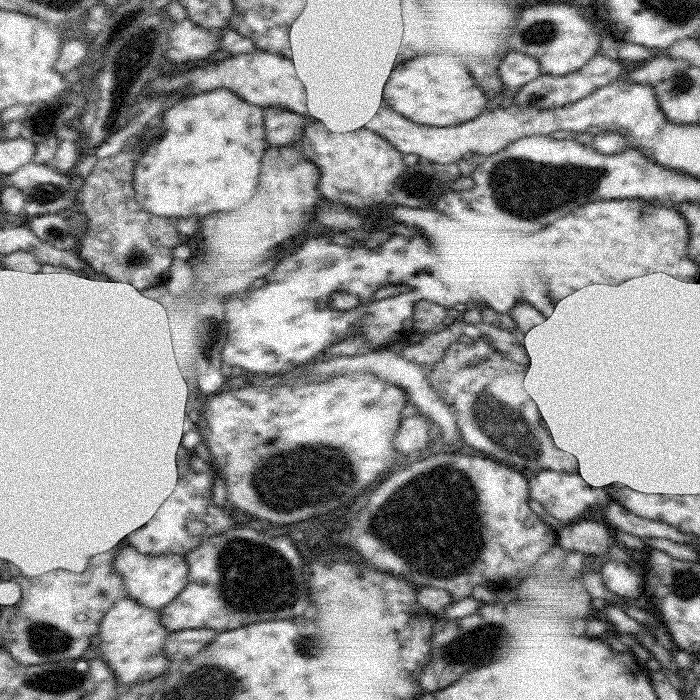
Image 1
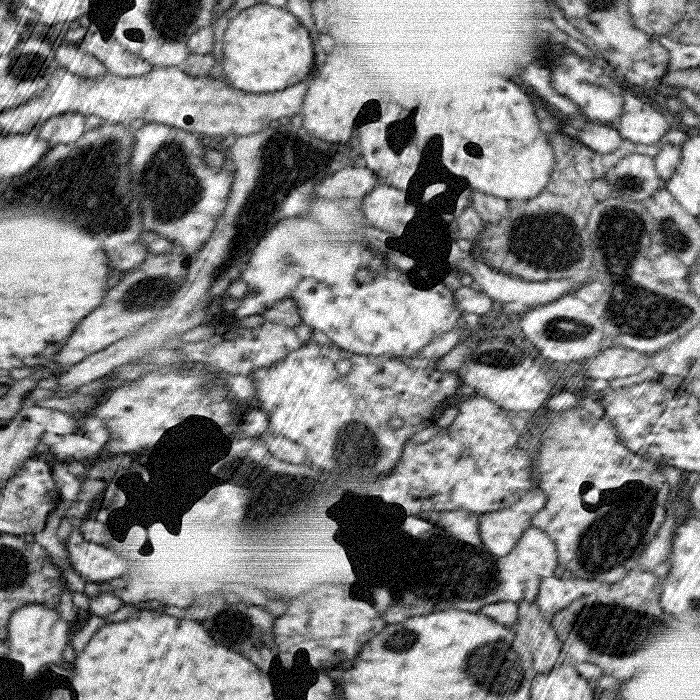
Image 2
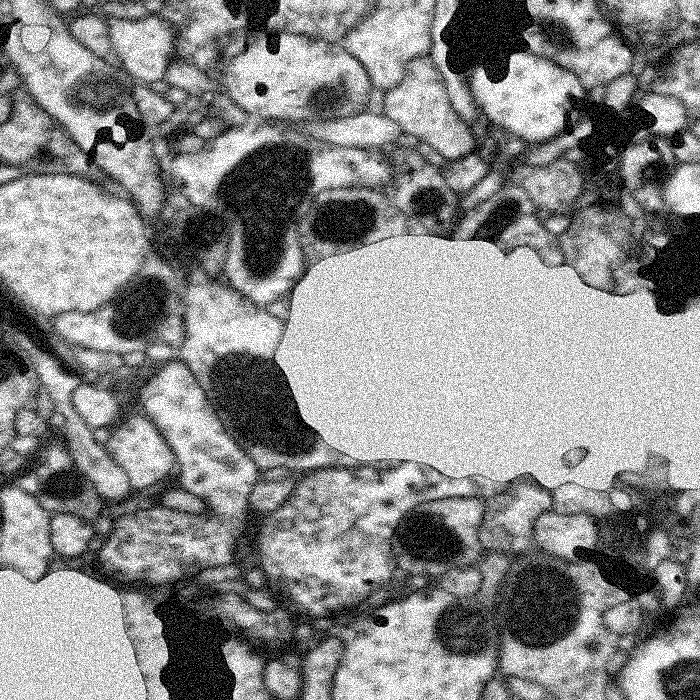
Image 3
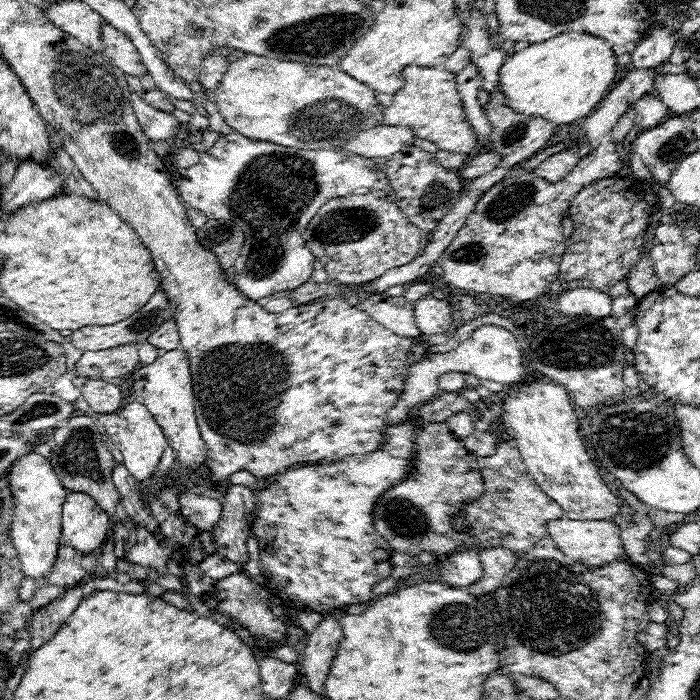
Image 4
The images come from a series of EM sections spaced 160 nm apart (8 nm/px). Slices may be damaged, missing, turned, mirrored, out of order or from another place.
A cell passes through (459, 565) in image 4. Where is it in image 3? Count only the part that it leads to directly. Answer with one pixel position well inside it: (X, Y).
(460, 582)

